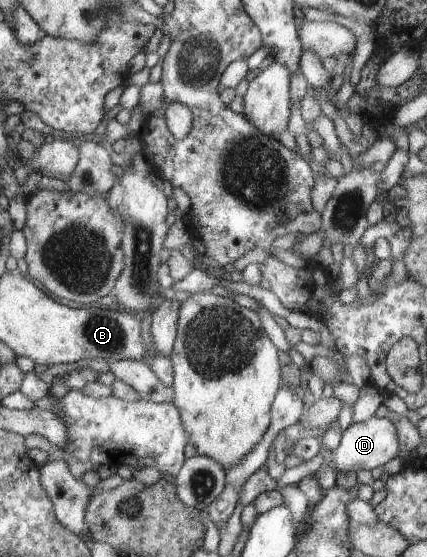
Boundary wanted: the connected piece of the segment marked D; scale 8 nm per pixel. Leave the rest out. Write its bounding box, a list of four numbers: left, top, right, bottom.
[330,413,400,474]

